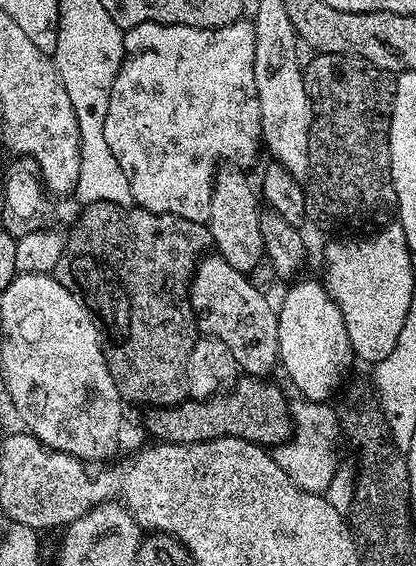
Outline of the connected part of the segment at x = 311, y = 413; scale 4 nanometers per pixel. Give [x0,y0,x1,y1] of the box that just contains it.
[271,402,341,492]

